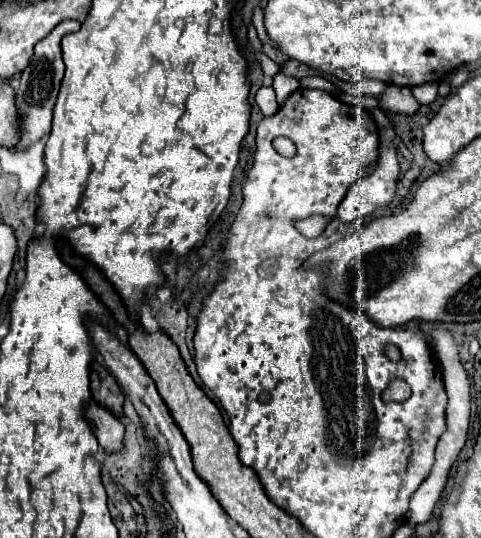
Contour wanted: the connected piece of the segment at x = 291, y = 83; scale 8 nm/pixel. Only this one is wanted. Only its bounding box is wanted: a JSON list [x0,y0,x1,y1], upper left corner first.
[274,72,298,104]

